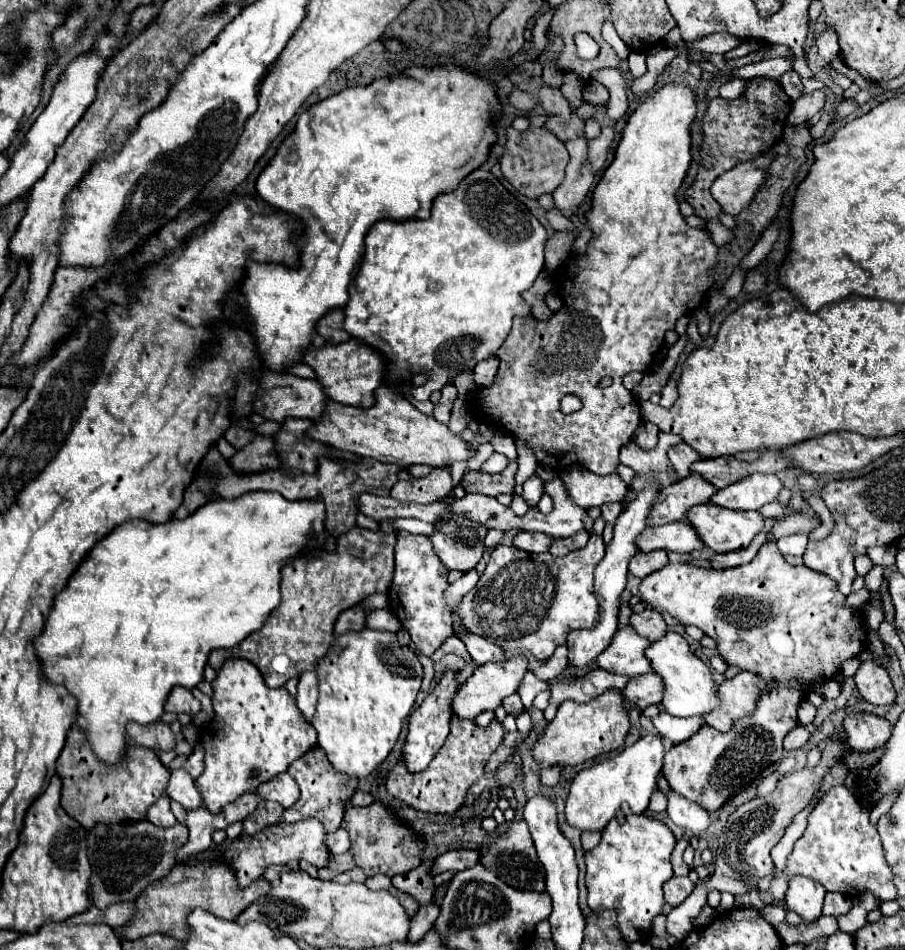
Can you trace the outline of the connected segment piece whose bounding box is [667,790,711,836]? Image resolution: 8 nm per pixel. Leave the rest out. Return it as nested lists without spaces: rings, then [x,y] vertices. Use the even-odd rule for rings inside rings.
[[[673,790],[667,792],[667,800],[669,800],[667,814],[675,824],[691,830],[695,836],[709,828],[709,824],[711,824],[709,814],[699,804],[695,804],[691,800],[685,800],[685,796],[681,796]]]

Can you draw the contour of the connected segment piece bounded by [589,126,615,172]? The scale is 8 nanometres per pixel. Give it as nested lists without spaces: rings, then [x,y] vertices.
[[[603,126],[601,134],[593,140],[589,140],[589,160],[591,160],[591,166],[595,172],[603,168],[605,158],[607,158],[607,148],[611,146],[613,138],[615,138],[613,126]]]

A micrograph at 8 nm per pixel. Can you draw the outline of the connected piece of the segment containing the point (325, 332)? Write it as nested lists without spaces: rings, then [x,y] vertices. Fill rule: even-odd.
[[[335,308],[329,310],[319,322],[317,322],[317,332],[325,338],[325,342],[329,344],[341,344],[345,340],[349,340],[351,336],[343,330],[343,310]]]

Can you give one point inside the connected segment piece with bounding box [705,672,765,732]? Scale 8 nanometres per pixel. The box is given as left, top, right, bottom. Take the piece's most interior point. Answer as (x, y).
(738, 695)

